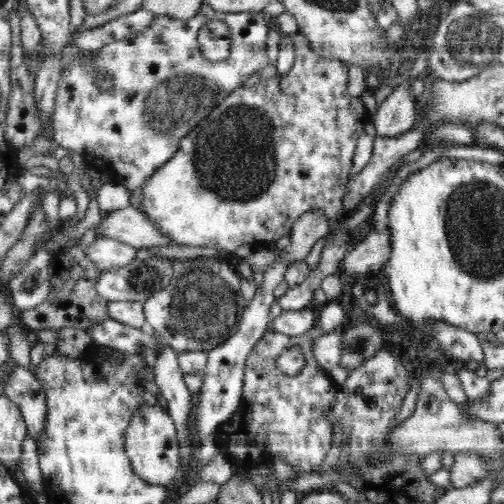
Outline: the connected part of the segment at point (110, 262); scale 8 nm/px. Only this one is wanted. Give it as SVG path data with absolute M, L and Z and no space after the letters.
M98 237L84 253L101 272L104 272L129 266L136 259L136 252L138 249L132 245L113 238Z

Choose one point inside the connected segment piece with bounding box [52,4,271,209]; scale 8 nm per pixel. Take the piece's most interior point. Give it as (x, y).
(162, 85)

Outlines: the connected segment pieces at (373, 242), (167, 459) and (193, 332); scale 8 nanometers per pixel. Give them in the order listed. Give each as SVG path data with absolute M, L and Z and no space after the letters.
M372 231L358 243L351 245L350 251L342 258L340 271L368 279L390 261L390 231Z
M142 405L132 417L125 436L125 452L133 472L150 485L170 485L180 470L179 440L173 418L162 406Z
M221 258L175 259L172 282L144 300L144 316L160 342L170 345L177 353L212 348L236 334L247 301L240 292L240 277L233 266Z

